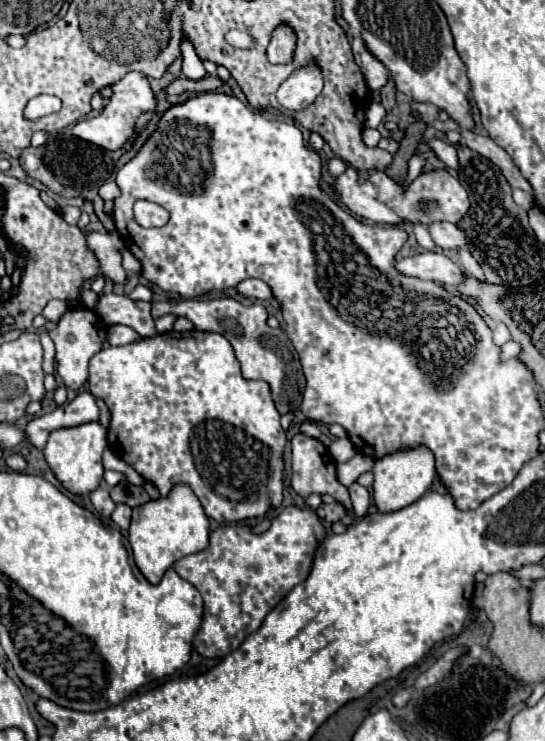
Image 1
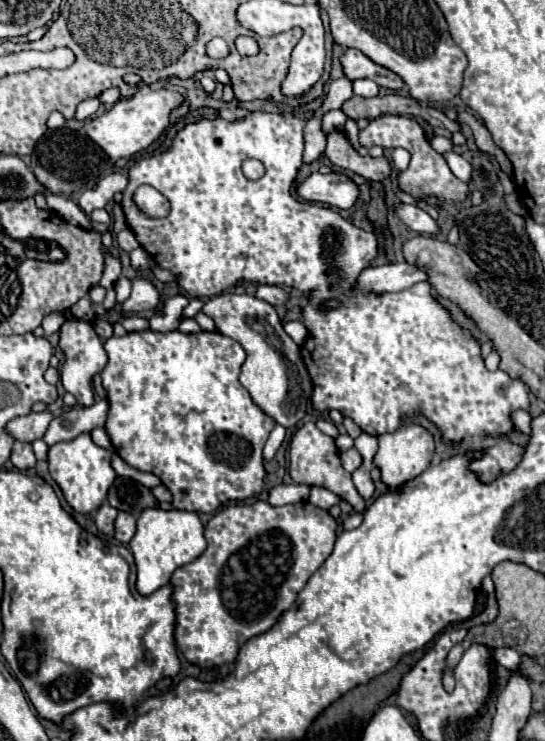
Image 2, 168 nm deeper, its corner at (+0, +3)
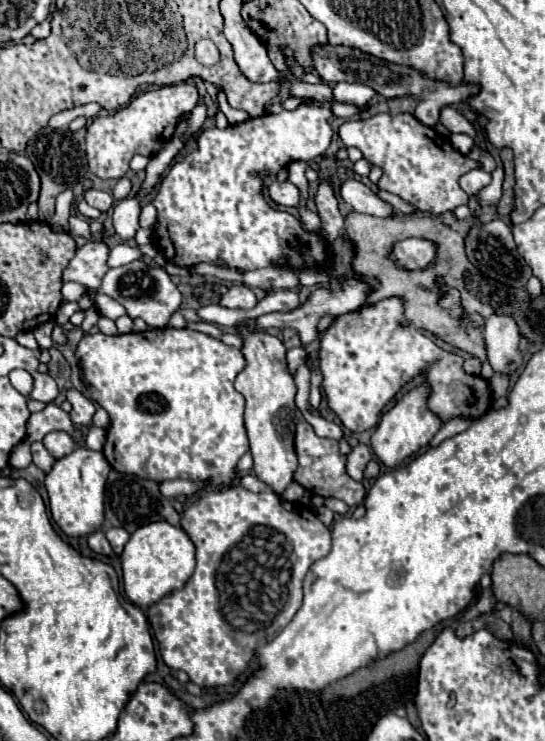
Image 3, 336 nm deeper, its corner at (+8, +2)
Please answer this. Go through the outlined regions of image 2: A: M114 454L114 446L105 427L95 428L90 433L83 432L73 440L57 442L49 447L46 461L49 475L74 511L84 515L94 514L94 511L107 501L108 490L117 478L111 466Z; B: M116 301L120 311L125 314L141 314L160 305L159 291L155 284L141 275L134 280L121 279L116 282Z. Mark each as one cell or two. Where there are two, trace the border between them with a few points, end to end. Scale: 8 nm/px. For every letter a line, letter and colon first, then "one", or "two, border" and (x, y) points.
A: two, border (89, 433), (93, 441), (113, 454)
B: two, border (131, 281), (131, 291), (120, 306)

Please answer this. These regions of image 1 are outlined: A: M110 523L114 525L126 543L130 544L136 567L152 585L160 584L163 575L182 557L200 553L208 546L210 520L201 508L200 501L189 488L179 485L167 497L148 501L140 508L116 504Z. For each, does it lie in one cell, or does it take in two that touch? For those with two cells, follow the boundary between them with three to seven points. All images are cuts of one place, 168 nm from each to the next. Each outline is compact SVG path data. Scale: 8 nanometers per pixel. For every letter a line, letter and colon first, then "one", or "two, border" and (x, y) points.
A: two, border (133, 508), (128, 533), (125, 538)

